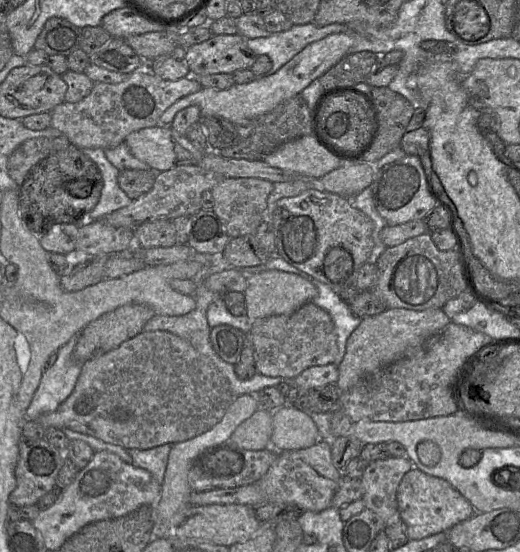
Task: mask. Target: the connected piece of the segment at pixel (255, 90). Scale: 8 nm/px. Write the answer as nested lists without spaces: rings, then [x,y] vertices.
[[[345,33],[332,34],[307,45],[289,62],[273,74],[256,77],[244,84],[234,83],[231,87],[218,90],[201,87],[197,92],[180,98],[168,107],[160,116],[158,126],[170,126],[175,115],[189,106],[198,106],[203,117],[220,117],[229,122],[252,120],[263,115],[288,99],[300,95],[314,80],[319,79],[343,57],[349,54],[354,38]]]

